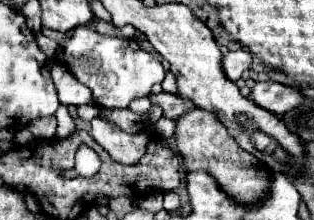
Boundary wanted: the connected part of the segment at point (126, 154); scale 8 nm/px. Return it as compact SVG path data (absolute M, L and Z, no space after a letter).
M99 116L91 120L91 126L91 136L109 152L115 162L127 166L134 165L145 154L145 144L151 128L145 128L137 134L127 134Z

